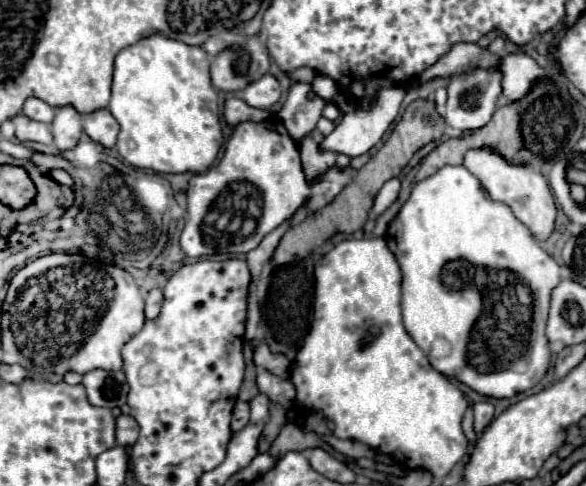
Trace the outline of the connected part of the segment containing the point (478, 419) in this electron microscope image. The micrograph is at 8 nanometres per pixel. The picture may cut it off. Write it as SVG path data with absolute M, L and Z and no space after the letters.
M478 402L472 406L472 410L474 410L474 430L476 434L482 434L484 428L494 418L494 406L490 402Z

